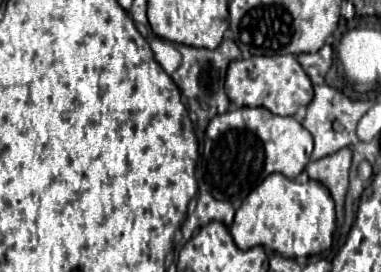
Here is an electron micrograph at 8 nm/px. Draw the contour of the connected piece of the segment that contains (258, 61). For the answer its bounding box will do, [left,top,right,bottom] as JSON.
[226,54,314,116]

